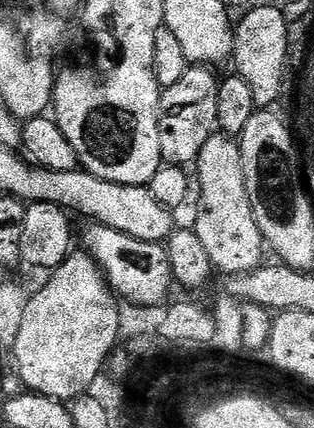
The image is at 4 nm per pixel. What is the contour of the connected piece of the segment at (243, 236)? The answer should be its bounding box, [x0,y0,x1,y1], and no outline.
[195,133,267,276]

